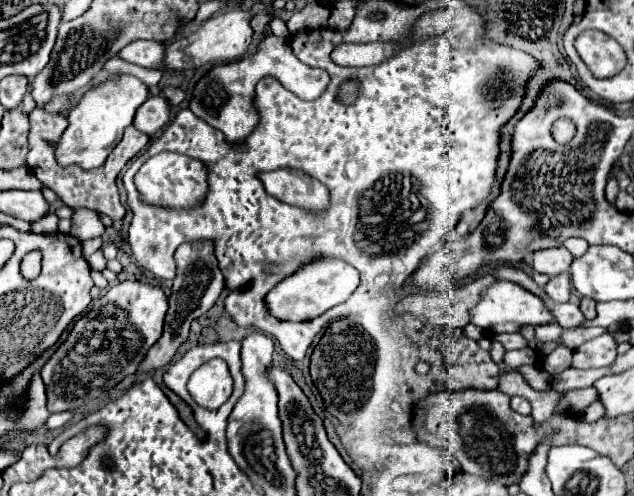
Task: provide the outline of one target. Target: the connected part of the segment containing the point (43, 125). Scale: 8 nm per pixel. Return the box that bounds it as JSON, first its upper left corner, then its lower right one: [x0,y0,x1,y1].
[26,109,150,221]

